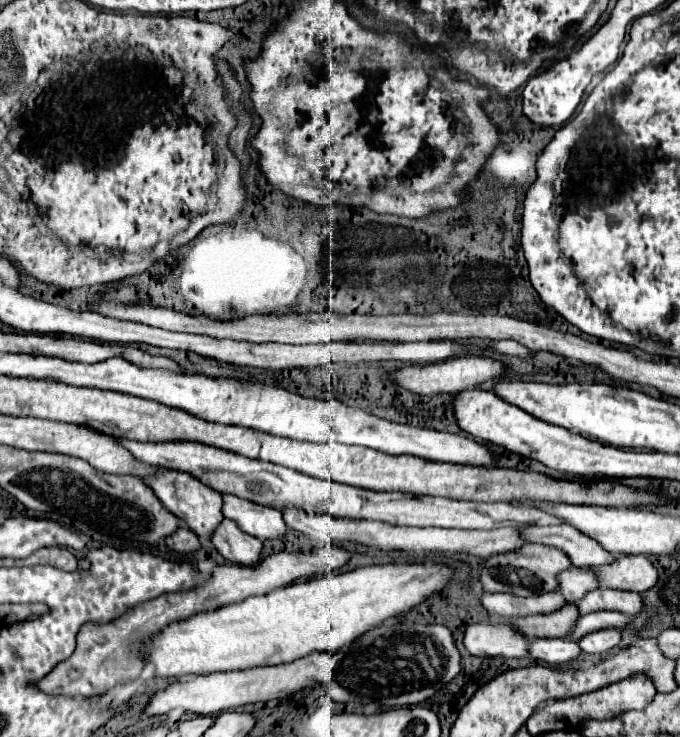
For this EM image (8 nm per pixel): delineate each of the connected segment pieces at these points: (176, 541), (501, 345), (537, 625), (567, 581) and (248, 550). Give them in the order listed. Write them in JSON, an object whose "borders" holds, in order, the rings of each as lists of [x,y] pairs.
{"borders":[[[[179,526],[177,532],[173,532],[171,536],[167,536],[167,546],[179,554],[189,554],[189,552],[195,552],[199,550],[199,538],[193,536],[193,532],[185,526]]],[[[499,340],[493,344],[493,350],[497,354],[509,354],[509,356],[519,356],[519,358],[527,358],[531,354],[529,348],[513,342],[513,340]]],[[[567,604],[553,614],[515,618],[515,620],[511,620],[511,624],[519,632],[523,632],[529,640],[535,640],[535,638],[569,638],[569,628],[573,628],[573,620],[577,620],[577,616],[579,616],[577,608],[573,608],[573,604]]],[[[587,568],[565,570],[557,576],[557,580],[559,580],[559,592],[565,596],[567,602],[581,600],[585,592],[593,592],[599,588],[599,578],[595,570],[587,570]]],[[[221,520],[221,524],[215,528],[211,536],[211,544],[225,560],[233,564],[251,566],[259,562],[261,540],[249,536],[247,532],[241,532],[237,524],[233,524],[233,520]]]]}

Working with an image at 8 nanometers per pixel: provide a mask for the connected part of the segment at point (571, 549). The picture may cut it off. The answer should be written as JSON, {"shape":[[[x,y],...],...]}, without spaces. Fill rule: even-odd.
{"shape":[[[569,524],[559,526],[521,526],[523,536],[535,544],[549,544],[561,548],[573,562],[573,566],[603,566],[617,560],[615,554],[605,552],[597,540],[589,540],[583,532]]]}

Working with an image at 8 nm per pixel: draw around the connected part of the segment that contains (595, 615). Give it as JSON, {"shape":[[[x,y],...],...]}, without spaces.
{"shape":[[[591,612],[585,616],[579,616],[575,630],[571,634],[571,640],[579,640],[587,636],[589,632],[601,630],[601,628],[617,628],[623,630],[631,622],[631,616],[621,614],[621,612]]]}

